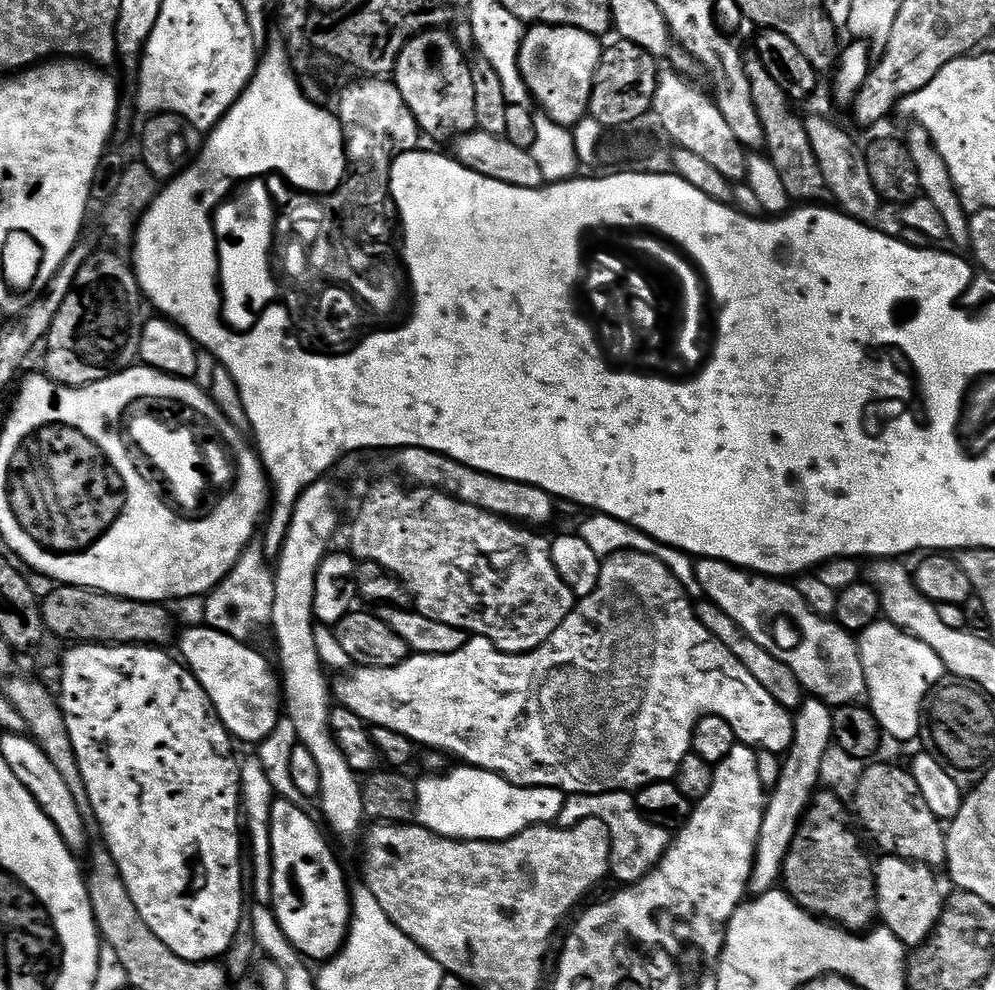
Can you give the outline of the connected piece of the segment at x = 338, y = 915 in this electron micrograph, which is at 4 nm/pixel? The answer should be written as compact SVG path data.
M276 798L270 814L270 846L272 847L272 899L270 907L276 913L278 926L286 934L296 951L309 961L327 962L339 955L348 938L348 925L352 923L350 883L344 877L330 845L320 833L321 825L311 820L302 809L288 800Z

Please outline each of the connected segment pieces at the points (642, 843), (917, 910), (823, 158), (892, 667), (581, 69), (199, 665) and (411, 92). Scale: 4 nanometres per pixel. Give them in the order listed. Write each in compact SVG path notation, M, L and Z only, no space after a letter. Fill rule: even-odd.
M595 792L594 794L569 795L564 801L558 821L559 827L573 828L583 820L601 820L612 835L612 863L610 865L611 879L621 880L621 885L627 886L637 882L655 868L656 863L663 858L670 843L669 829L651 824L640 813L636 798L630 792Z
M881 855L875 861L874 875L876 877L876 901L878 902L878 916L883 927L898 937L909 949L928 941L929 934L936 929L940 912L944 908L945 897L940 896L940 884L936 881L937 873L927 864L916 864L912 860L903 860L897 856Z
M824 116L807 117L804 125L806 134L810 134L810 146L814 146L818 166L822 166L822 175L826 178L831 199L836 199L835 203L855 220L875 221L872 219L879 214L882 201L870 178L870 166L865 149L856 145L856 140L850 133L843 132L838 125L831 124Z
M879 619L866 631L859 633L859 671L866 674L867 703L880 724L885 737L912 740L922 732L924 700L933 688L945 679L946 669L942 658L909 632L904 632L886 619Z
M534 24L531 25L524 33L524 40L520 43L520 73L526 82L526 86L530 90L533 101L538 105L541 104L543 115L549 116L554 122L558 122L562 127L572 130L577 123L584 117L588 116L588 103L590 102L590 94L592 93L592 79L600 65L600 54L602 44L595 36L591 36L586 30L578 30L577 28L567 28L566 26L558 26L557 24Z
M207 626L200 628L188 628L179 633L178 645L180 644L179 659L185 668L189 668L198 678L202 690L210 698L214 710L218 714L221 724L227 730L233 741L244 744L260 744L276 728L280 716L282 720L282 684L278 679L275 667L268 665L268 660L260 652L255 652L251 643L243 640L230 638L230 634L222 634L218 630Z
M430 28L412 36L398 54L394 83L427 139L454 142L459 136L477 131L472 66L448 30Z

